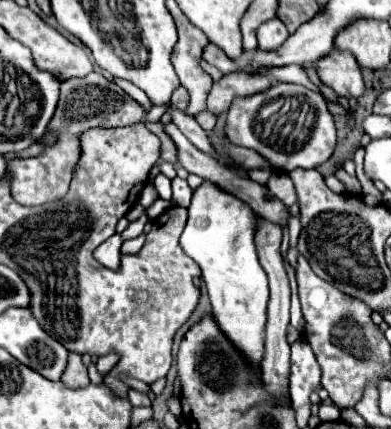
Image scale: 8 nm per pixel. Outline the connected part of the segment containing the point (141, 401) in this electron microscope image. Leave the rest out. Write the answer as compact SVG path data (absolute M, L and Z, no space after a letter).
M130 389L128 391L128 399L130 399L130 403L134 407L150 407L152 405L150 399L148 399L148 395L142 393L142 391L136 391L136 389Z

